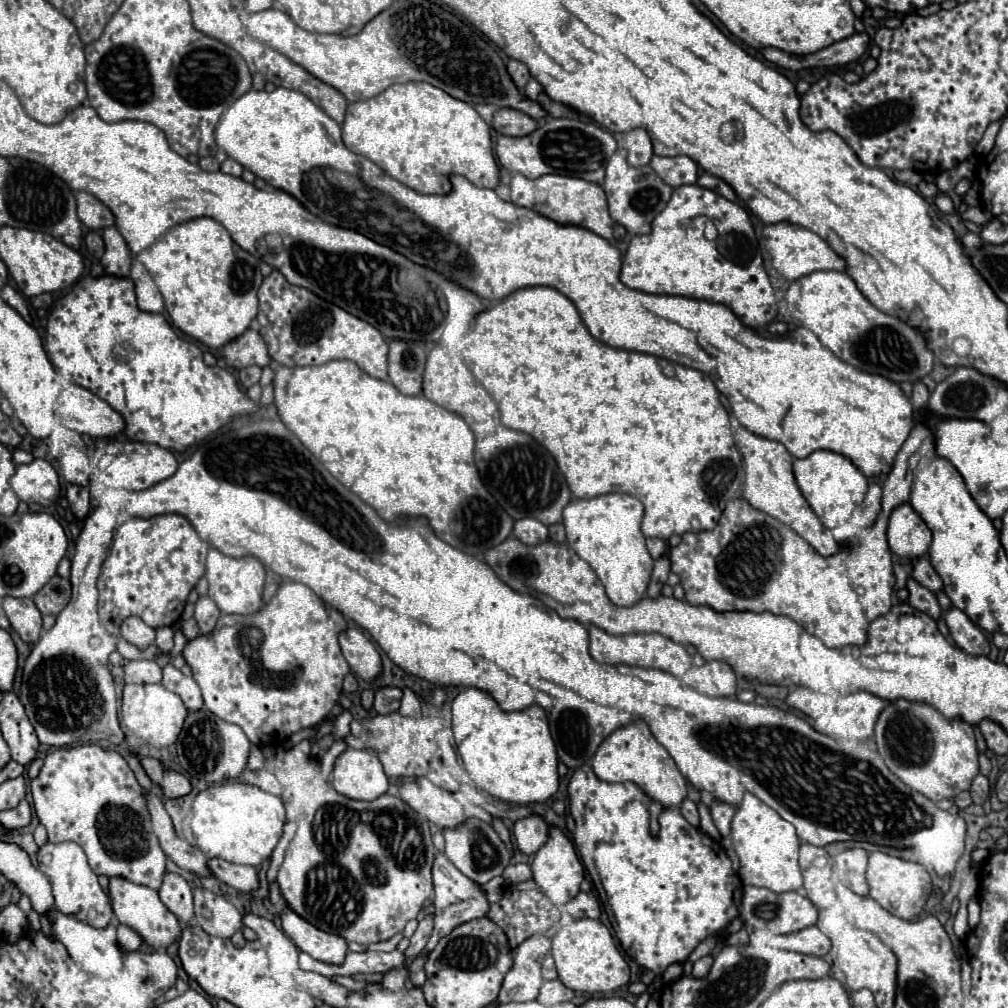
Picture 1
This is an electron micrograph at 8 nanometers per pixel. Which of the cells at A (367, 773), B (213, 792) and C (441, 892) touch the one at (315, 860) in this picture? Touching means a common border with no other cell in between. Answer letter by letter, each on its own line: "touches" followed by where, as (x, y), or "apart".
A: touches (351, 798)
B: touches (281, 800)
C: touches (432, 875)

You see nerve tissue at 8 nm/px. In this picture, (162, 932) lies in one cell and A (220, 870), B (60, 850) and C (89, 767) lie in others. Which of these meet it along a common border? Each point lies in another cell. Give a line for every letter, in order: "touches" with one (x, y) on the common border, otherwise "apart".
A: apart
B: touches (111, 907)
C: touches (134, 882)

